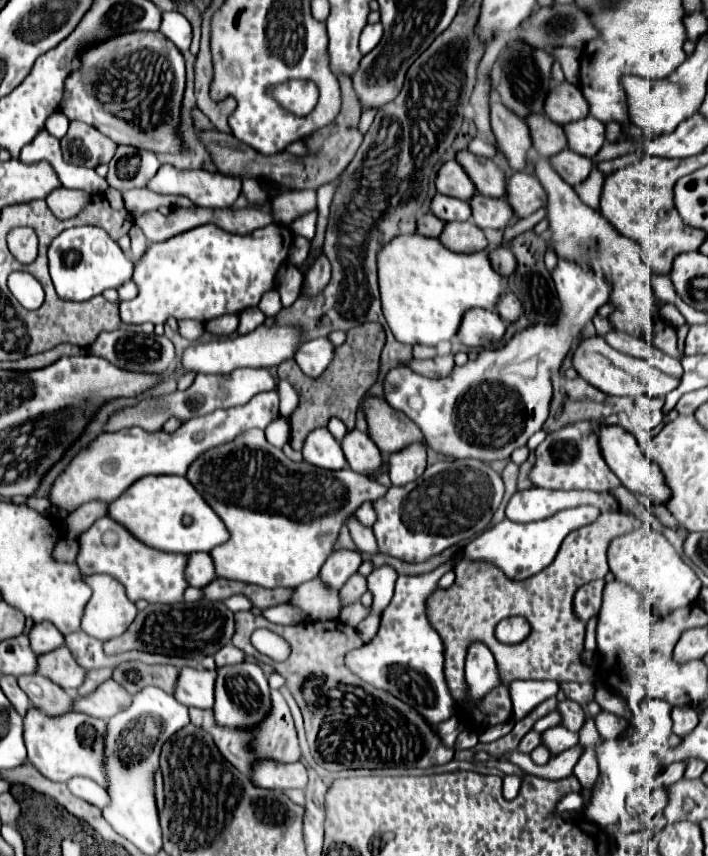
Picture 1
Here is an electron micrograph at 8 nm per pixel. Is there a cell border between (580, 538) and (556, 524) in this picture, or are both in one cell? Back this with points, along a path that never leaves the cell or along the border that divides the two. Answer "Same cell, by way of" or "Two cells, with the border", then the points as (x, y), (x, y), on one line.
Two cells, with the border (486, 561), (500, 567), (501, 571), (511, 579), (528, 579), (553, 562), (561, 543), (569, 533), (579, 529), (579, 527), (594, 523), (602, 512)

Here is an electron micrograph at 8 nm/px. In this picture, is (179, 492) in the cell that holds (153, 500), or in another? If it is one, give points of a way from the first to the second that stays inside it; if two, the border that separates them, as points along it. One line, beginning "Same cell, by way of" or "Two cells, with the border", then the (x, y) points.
Same cell, by way of (166, 495)

